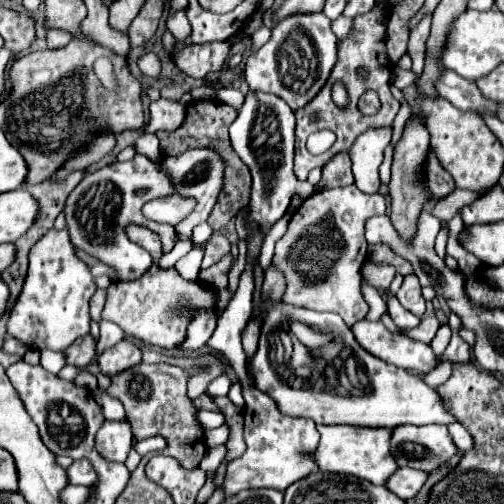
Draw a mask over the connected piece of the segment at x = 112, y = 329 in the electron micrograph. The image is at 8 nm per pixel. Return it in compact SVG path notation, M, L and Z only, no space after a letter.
M103 320L101 322L101 338L97 342L97 356L101 356L101 352L105 352L105 348L111 348L121 340L123 340L123 330L117 324Z

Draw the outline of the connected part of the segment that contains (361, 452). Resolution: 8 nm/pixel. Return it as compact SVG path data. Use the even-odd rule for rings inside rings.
M317 425L321 434L319 446L313 452L313 460L321 472L337 472L361 476L373 484L383 484L395 470L395 458L389 450L391 428L359 428L349 425Z

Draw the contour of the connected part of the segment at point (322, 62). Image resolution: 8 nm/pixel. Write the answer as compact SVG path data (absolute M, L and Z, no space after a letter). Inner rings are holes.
M323 12L315 14L291 14L279 20L271 32L271 40L259 50L251 52L245 60L245 78L249 90L275 92L281 96L291 110L303 108L321 92L325 86L333 64L337 64L337 36L331 30L331 20ZM299 36L307 36L311 44L299 44Z

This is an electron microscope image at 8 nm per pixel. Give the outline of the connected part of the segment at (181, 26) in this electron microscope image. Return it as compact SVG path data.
M183 10L177 12L177 14L171 14L171 18L167 20L167 30L169 30L179 42L183 42L183 40L187 40L187 38L191 36L191 24L189 24L189 20L185 18L185 12L183 12Z

